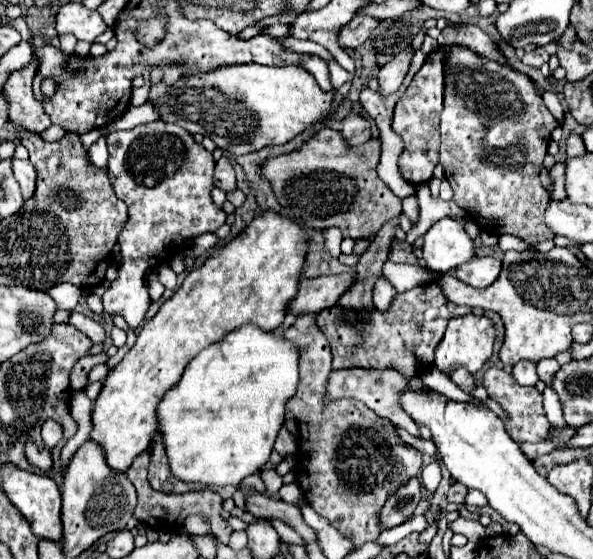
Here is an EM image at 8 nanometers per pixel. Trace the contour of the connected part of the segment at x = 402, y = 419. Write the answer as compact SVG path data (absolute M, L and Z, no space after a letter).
M352 368L352 370L334 370L330 374L328 382L328 398L356 398L364 402L370 410L374 410L378 416L388 418L394 426L408 430L412 436L420 436L416 422L402 410L398 396L406 390L406 378L396 370L364 370L364 368Z

